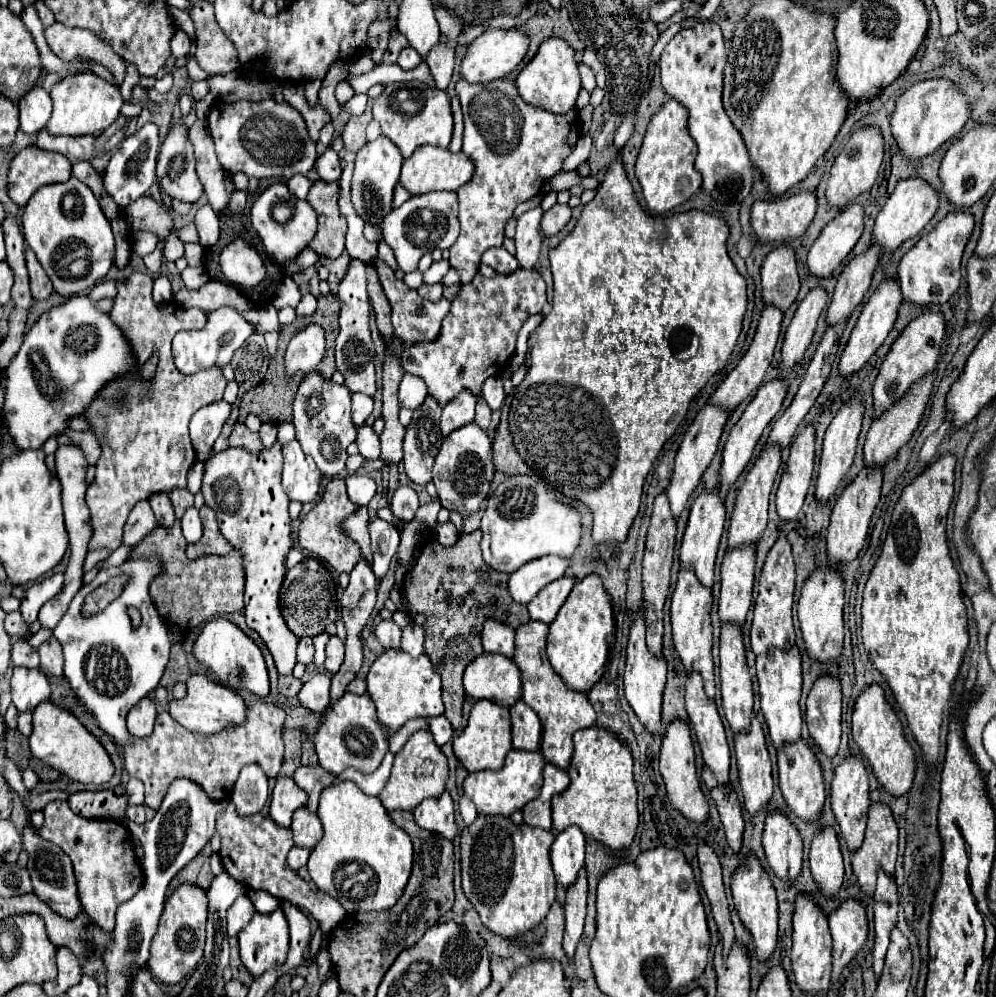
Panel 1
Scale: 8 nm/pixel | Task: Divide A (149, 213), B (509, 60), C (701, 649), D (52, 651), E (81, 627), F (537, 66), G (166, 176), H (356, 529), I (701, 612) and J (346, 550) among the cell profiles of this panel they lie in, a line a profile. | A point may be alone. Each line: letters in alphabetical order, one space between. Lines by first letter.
A
B
C I
D
E
F
G
H
J

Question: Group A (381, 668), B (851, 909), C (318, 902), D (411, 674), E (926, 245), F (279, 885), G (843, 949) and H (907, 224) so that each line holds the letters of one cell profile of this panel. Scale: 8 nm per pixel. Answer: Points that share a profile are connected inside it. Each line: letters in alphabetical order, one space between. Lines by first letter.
A D
B G
C F
E
H

